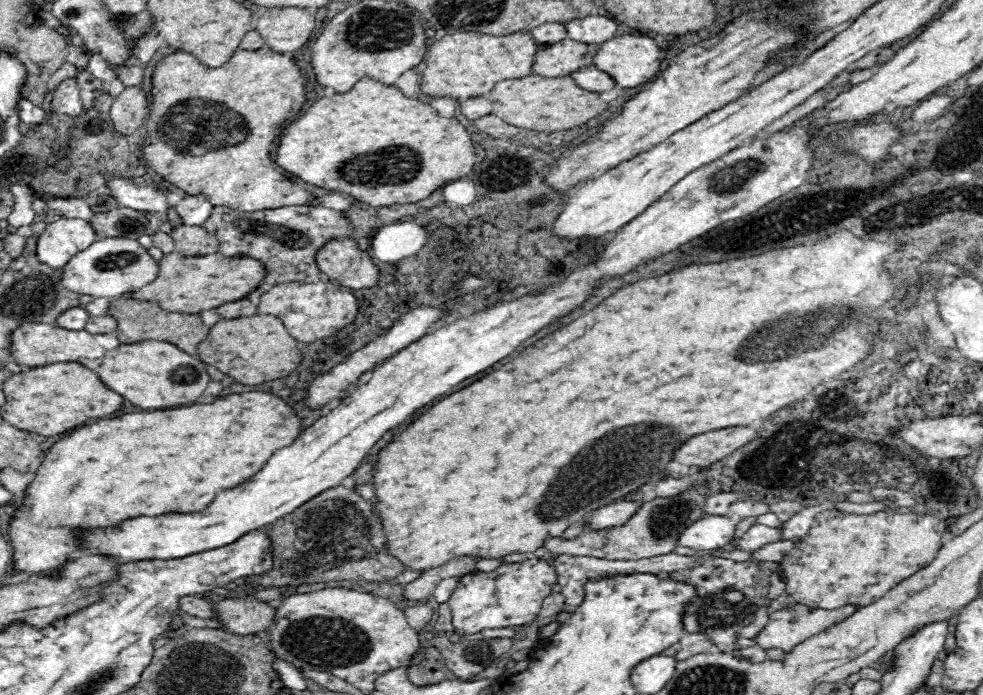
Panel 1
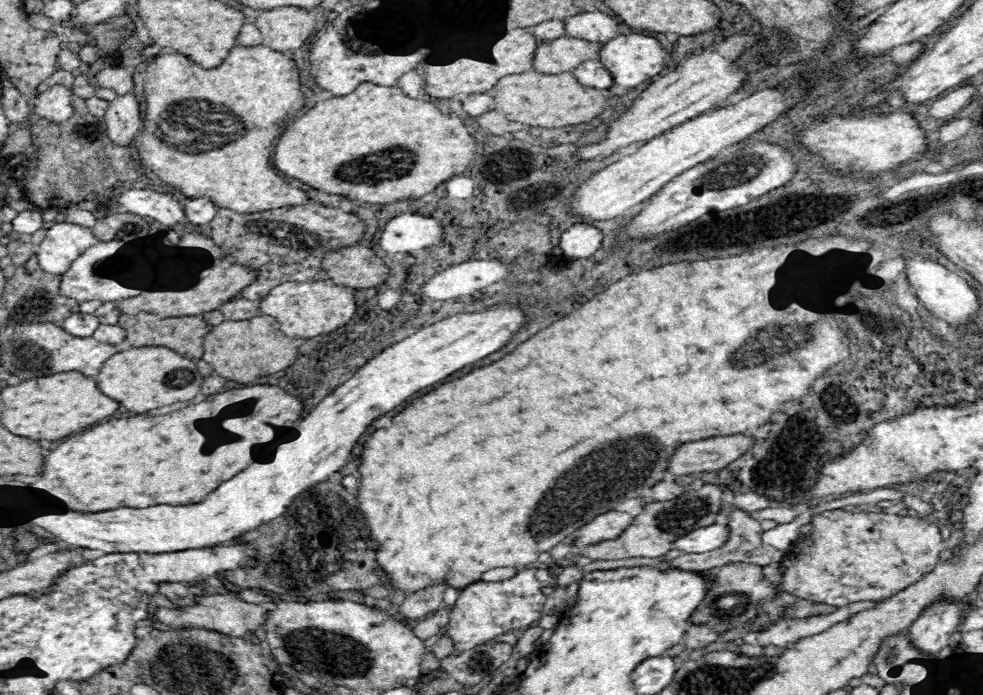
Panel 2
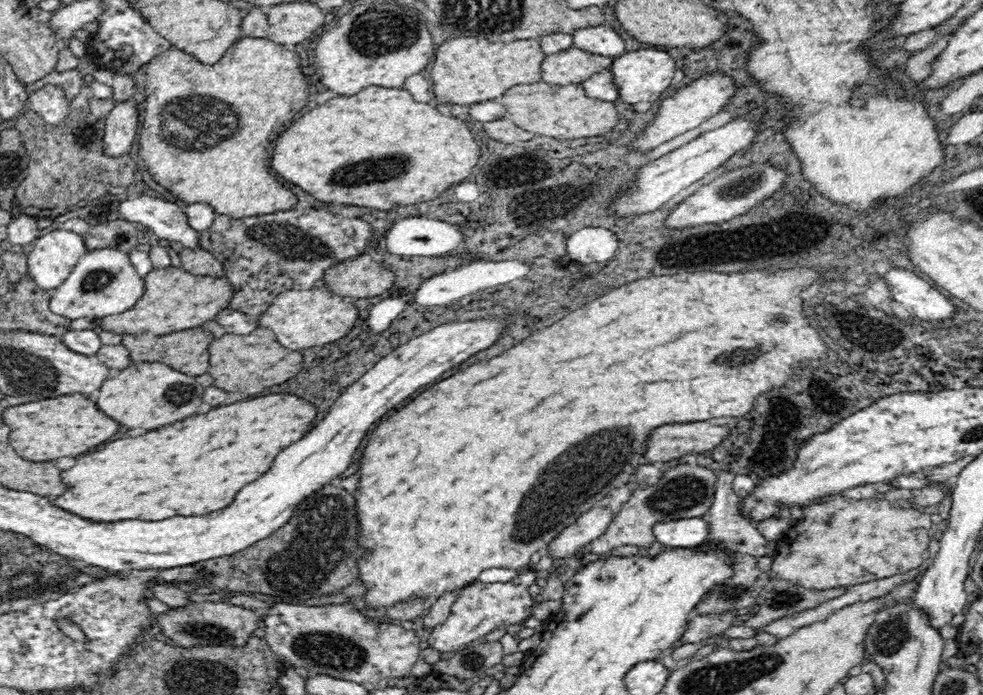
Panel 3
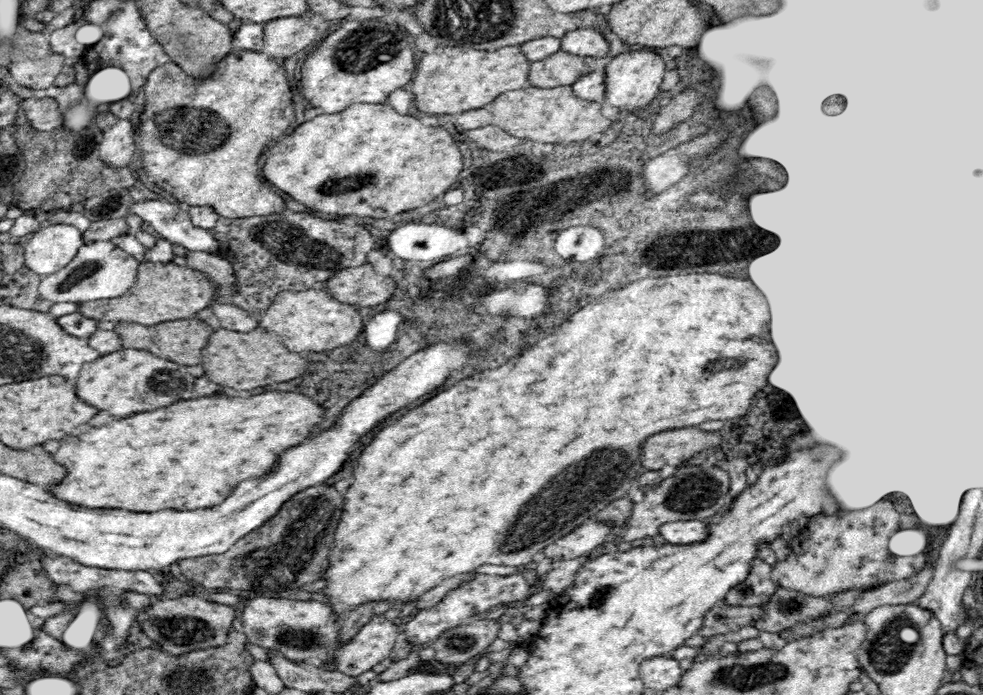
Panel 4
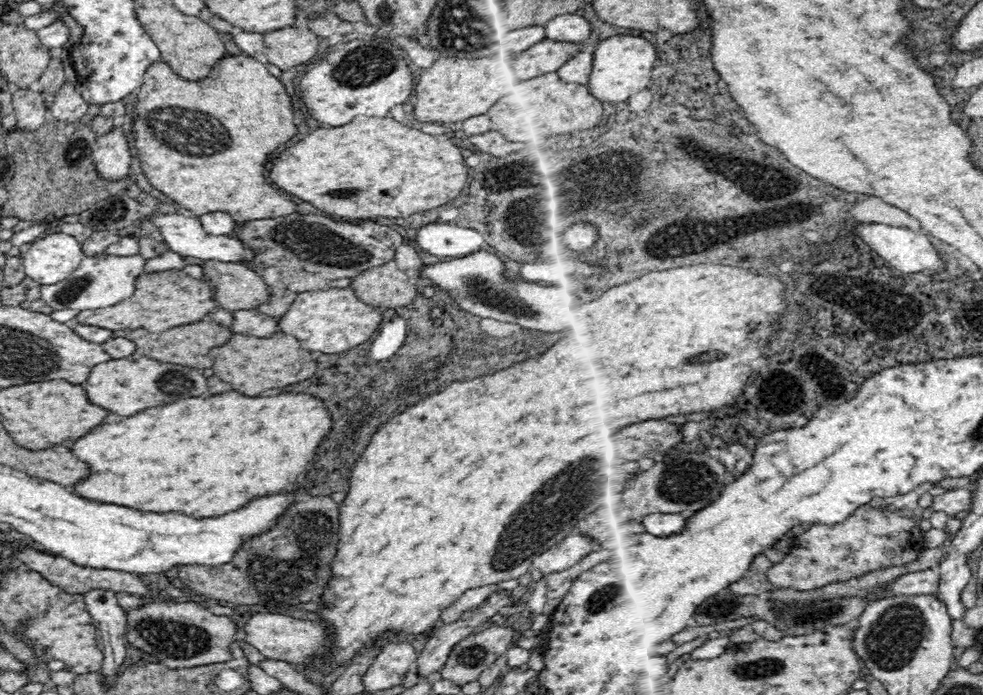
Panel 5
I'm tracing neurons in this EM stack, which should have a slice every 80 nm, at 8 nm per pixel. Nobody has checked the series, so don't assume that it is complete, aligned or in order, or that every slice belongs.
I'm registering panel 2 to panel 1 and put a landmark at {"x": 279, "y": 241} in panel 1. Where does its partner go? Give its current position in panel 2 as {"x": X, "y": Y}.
{"x": 280, "y": 240}

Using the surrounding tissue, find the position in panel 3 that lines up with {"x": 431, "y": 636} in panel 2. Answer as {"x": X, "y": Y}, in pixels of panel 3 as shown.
{"x": 427, "y": 633}

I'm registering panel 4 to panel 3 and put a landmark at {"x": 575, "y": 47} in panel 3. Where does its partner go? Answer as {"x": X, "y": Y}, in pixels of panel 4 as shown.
{"x": 565, "y": 49}

